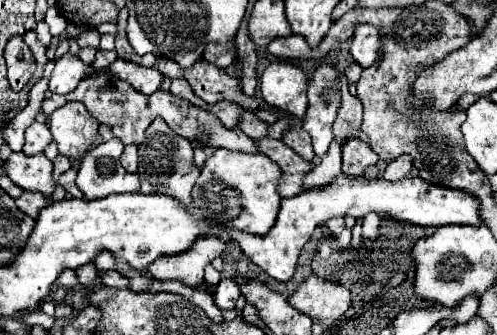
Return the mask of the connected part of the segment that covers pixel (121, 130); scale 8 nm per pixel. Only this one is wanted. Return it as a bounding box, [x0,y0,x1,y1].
[40,71,260,153]

